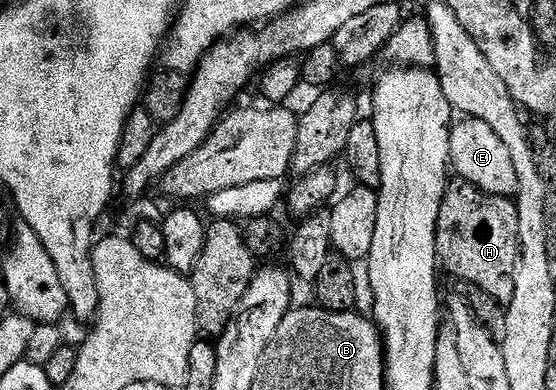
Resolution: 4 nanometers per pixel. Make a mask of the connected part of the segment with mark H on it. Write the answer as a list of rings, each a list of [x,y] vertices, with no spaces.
[[[449,180],[442,207],[438,211],[436,256],[439,264],[443,268],[445,265],[460,283],[476,285],[499,305],[507,307],[514,298],[516,264],[520,259],[519,221],[515,200],[512,197],[495,197],[493,193],[483,193],[469,181]]]

